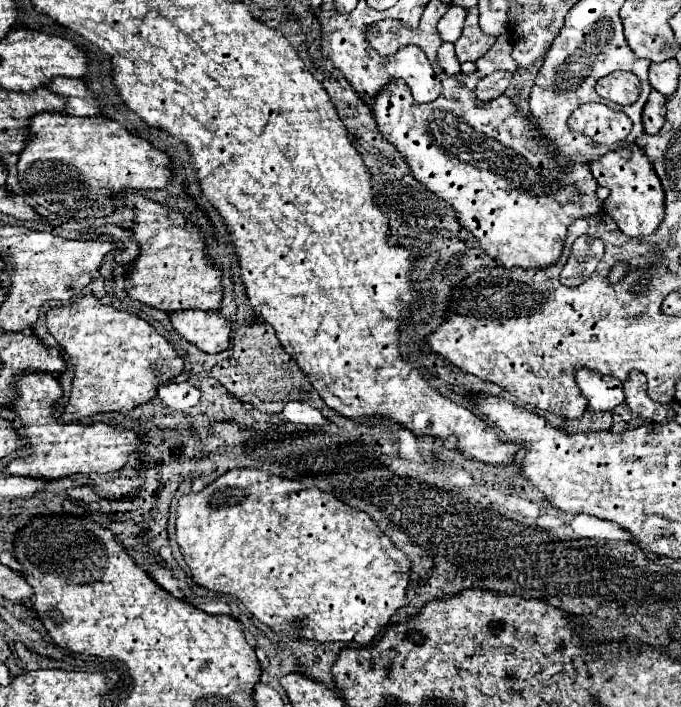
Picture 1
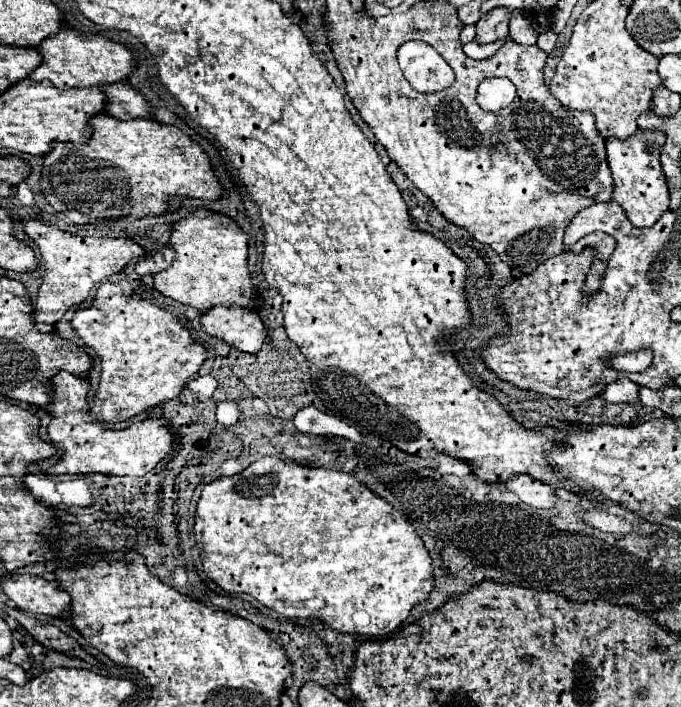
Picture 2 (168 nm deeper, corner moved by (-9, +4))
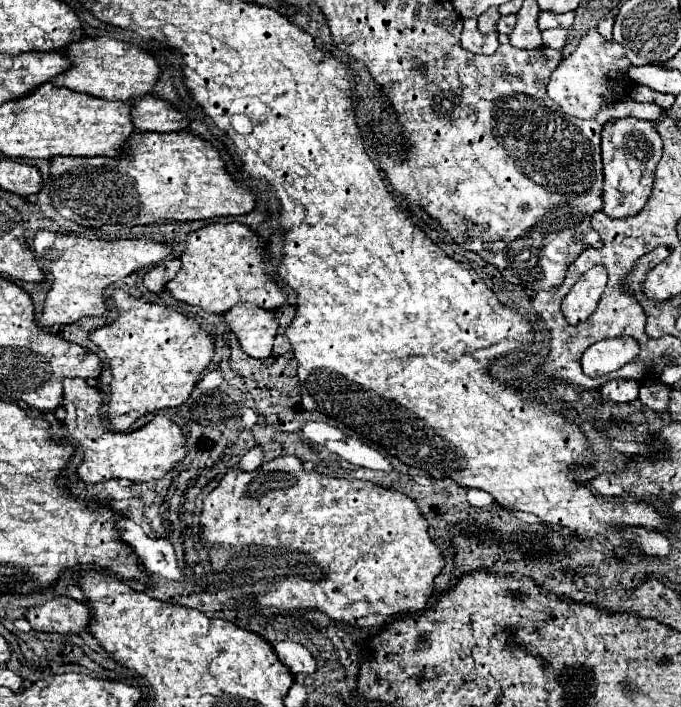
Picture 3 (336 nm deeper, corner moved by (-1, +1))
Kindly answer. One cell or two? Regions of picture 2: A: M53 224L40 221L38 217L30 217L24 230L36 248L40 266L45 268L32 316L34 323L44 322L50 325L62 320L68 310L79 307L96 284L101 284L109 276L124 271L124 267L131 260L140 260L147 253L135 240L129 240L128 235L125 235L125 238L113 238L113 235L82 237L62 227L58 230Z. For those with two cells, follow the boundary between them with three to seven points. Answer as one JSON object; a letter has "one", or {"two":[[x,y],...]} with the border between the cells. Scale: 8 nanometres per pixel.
{"A":"one"}

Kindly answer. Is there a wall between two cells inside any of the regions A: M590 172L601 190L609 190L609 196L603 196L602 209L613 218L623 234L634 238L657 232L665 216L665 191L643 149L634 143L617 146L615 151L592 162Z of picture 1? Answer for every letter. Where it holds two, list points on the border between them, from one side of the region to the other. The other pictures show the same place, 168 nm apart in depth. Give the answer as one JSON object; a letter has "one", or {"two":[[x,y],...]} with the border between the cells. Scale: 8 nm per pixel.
{"A":"one"}

